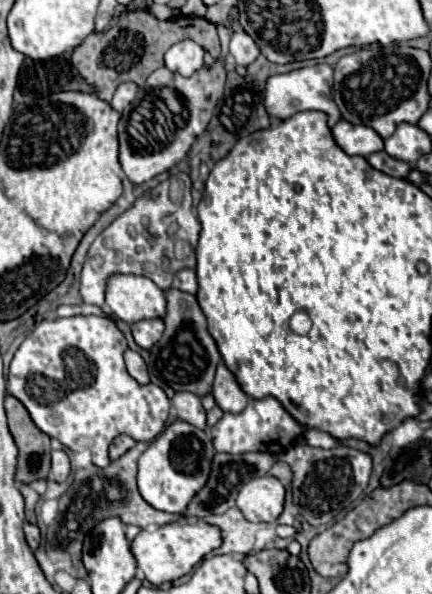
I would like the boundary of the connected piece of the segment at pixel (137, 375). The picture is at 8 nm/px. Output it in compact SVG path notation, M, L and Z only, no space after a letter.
M126 349L126 353L124 353L124 361L126 361L126 367L128 367L128 373L138 381L138 383L150 383L150 379L148 379L148 369L146 369L146 363L144 363L144 359L136 353L136 351L132 351L132 349Z

